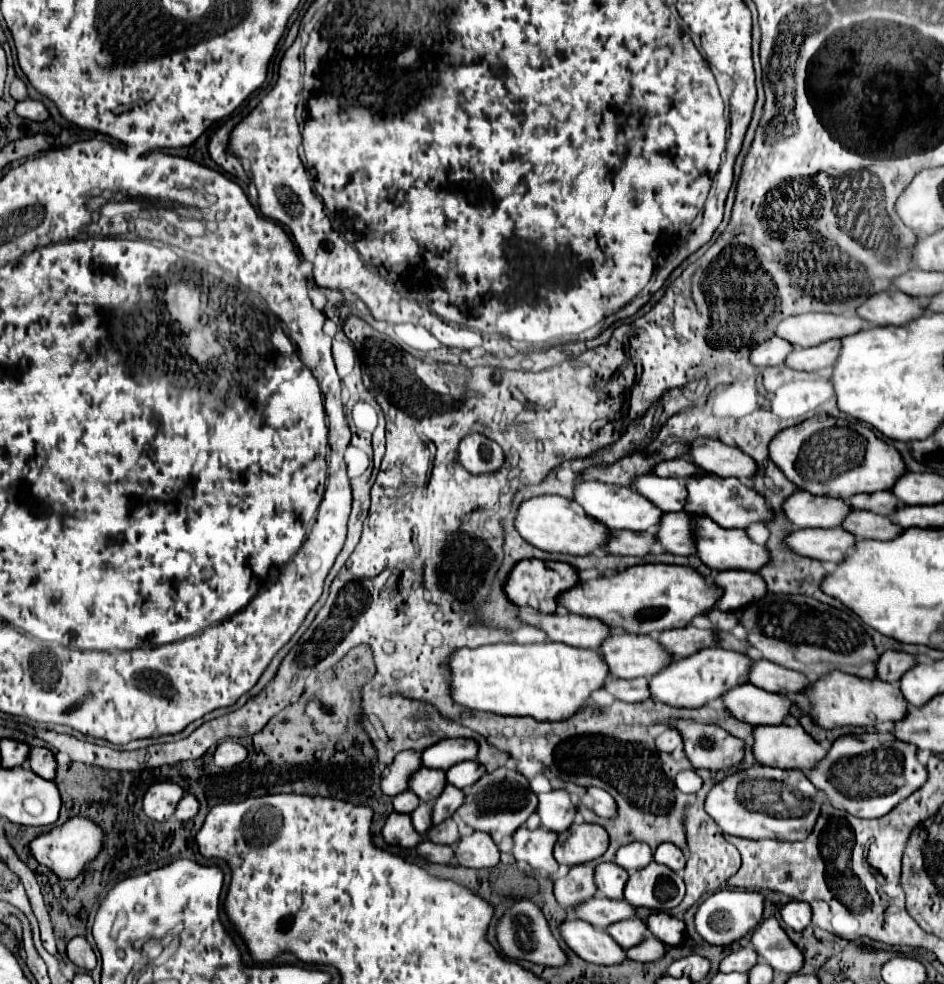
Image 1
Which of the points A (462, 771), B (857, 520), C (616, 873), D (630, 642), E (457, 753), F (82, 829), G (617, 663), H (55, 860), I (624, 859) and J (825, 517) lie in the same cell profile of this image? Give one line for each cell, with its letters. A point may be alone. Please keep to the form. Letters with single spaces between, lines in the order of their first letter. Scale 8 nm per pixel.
A
B
C
D G
E
F H
I
J

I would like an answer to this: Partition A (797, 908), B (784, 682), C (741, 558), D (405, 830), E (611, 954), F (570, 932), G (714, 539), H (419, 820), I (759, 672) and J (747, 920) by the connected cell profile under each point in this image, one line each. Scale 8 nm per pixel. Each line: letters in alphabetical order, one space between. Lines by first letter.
A
B I
C G
D
E F
H
J

